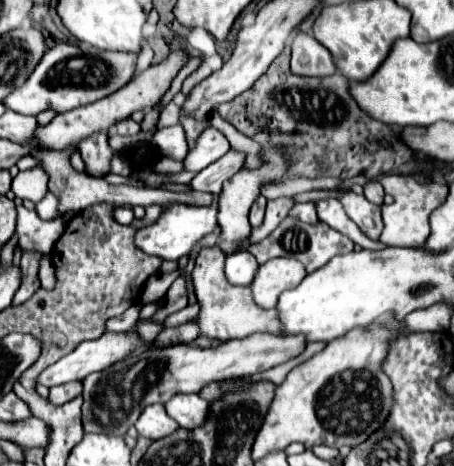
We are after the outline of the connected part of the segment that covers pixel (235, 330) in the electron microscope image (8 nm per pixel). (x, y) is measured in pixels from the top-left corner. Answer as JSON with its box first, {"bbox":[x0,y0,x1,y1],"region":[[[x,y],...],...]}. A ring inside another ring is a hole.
{"bbox":[194,246,284,340],"region":[[[206,246],[198,252],[194,260],[194,288],[196,298],[202,302],[202,310],[198,314],[200,322],[200,334],[208,338],[218,340],[232,340],[232,338],[246,338],[256,332],[268,332],[268,334],[284,334],[282,322],[278,318],[278,310],[264,310],[256,306],[252,298],[250,288],[234,286],[224,276],[224,254],[218,246]]]}

